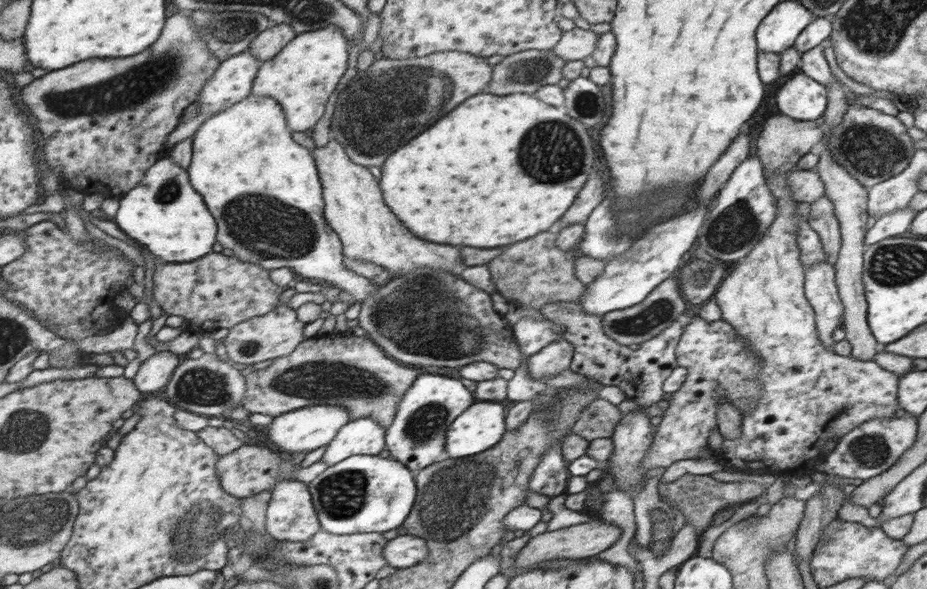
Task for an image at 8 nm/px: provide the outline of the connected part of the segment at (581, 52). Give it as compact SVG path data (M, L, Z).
M574 27L569 31L565 31L561 39L550 51L553 56L566 61L583 60L583 58L587 58L593 53L597 36L589 29L583 30Z

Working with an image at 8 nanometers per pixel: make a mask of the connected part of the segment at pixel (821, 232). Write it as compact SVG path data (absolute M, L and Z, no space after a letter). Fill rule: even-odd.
M823 194L811 204L808 223L817 232L826 252L825 262L831 266L837 258L840 247L840 230L832 211L831 201Z

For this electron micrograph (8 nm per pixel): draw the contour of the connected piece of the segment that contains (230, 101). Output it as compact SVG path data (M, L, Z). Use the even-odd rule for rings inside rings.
M245 51L233 56L222 62L222 66L217 69L217 73L211 77L211 81L207 83L204 88L204 94L201 95L201 100L197 100L199 112L197 117L180 122L177 128L167 136L167 142L165 142L165 153L171 151L178 142L185 140L187 137L193 137L199 130L199 127L209 118L221 114L223 110L239 104L249 98L252 93L255 78L257 77L260 67L264 64L264 61L253 56L252 52Z

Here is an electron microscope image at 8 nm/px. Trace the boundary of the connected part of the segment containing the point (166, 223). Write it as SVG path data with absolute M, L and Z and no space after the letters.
M163 156L149 168L145 180L120 199L120 209L112 220L128 237L144 248L147 246L149 252L161 260L167 263L193 262L213 252L213 244L217 242L217 220L205 204L204 196L192 186L188 170L171 156Z

